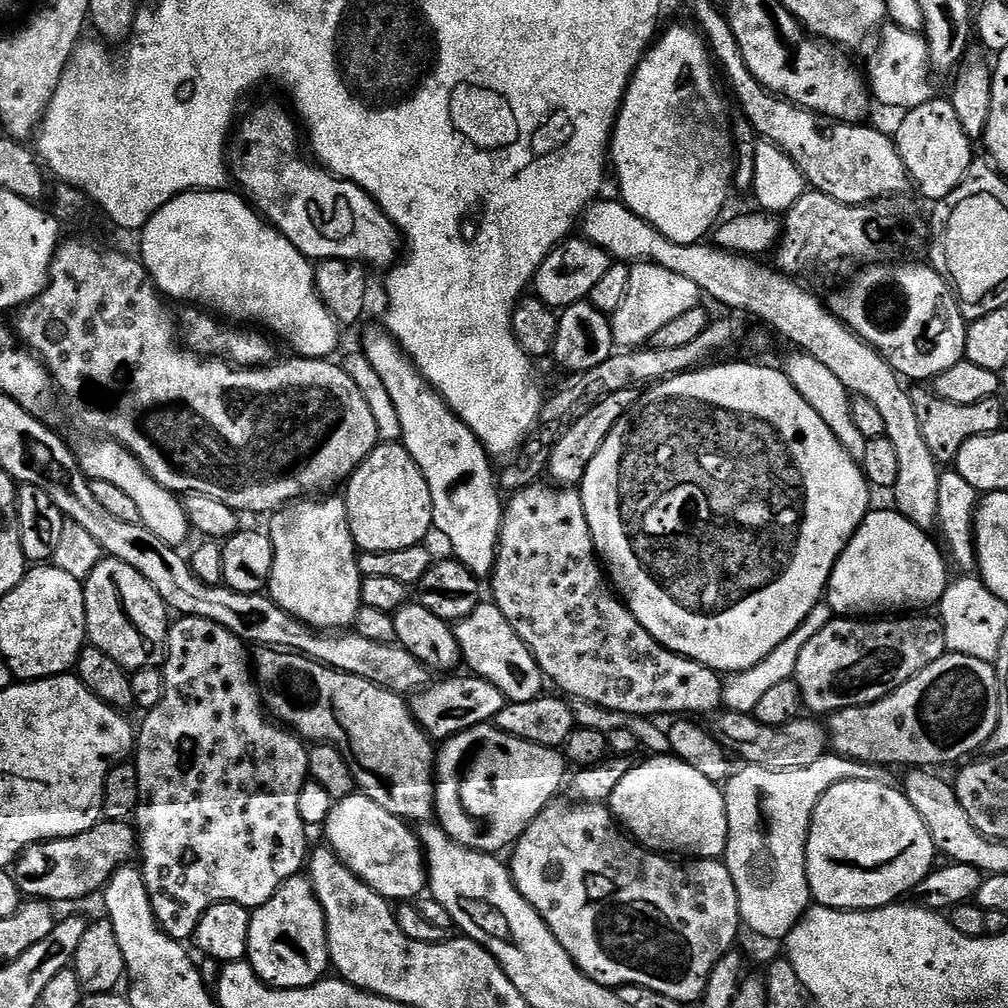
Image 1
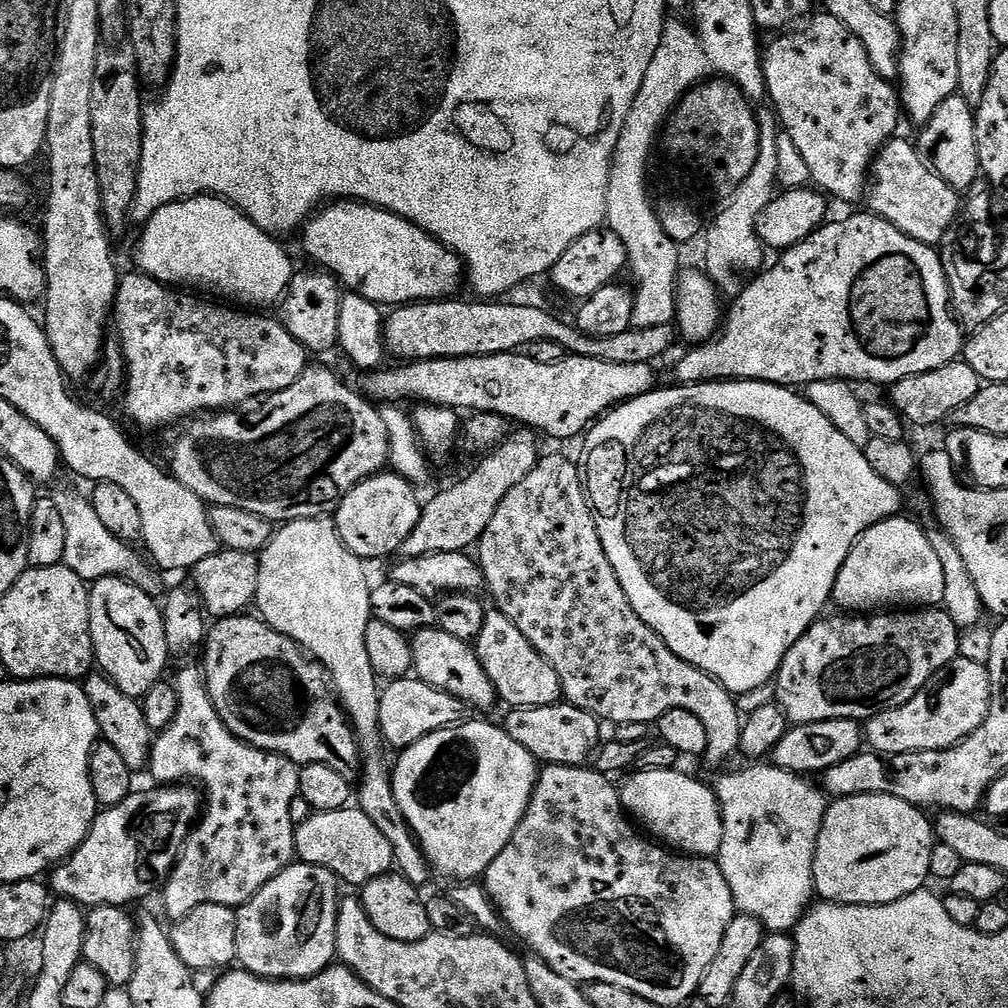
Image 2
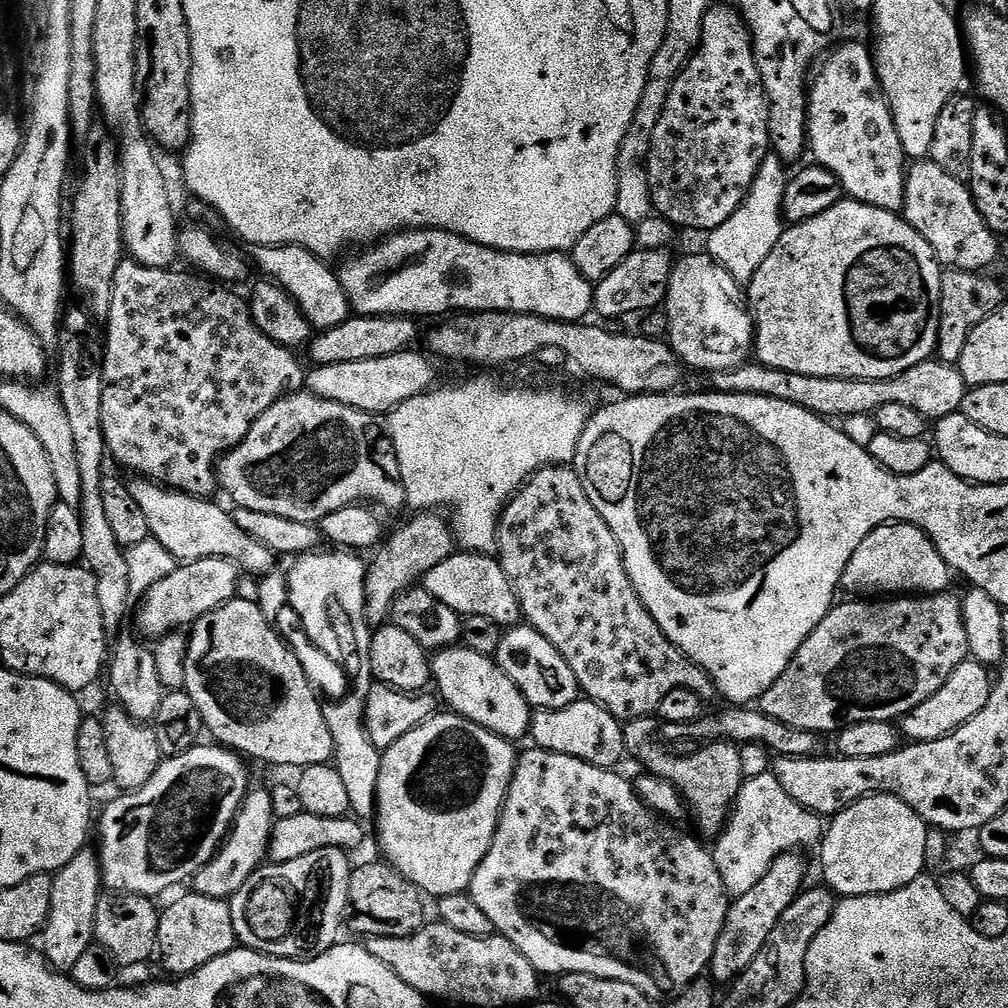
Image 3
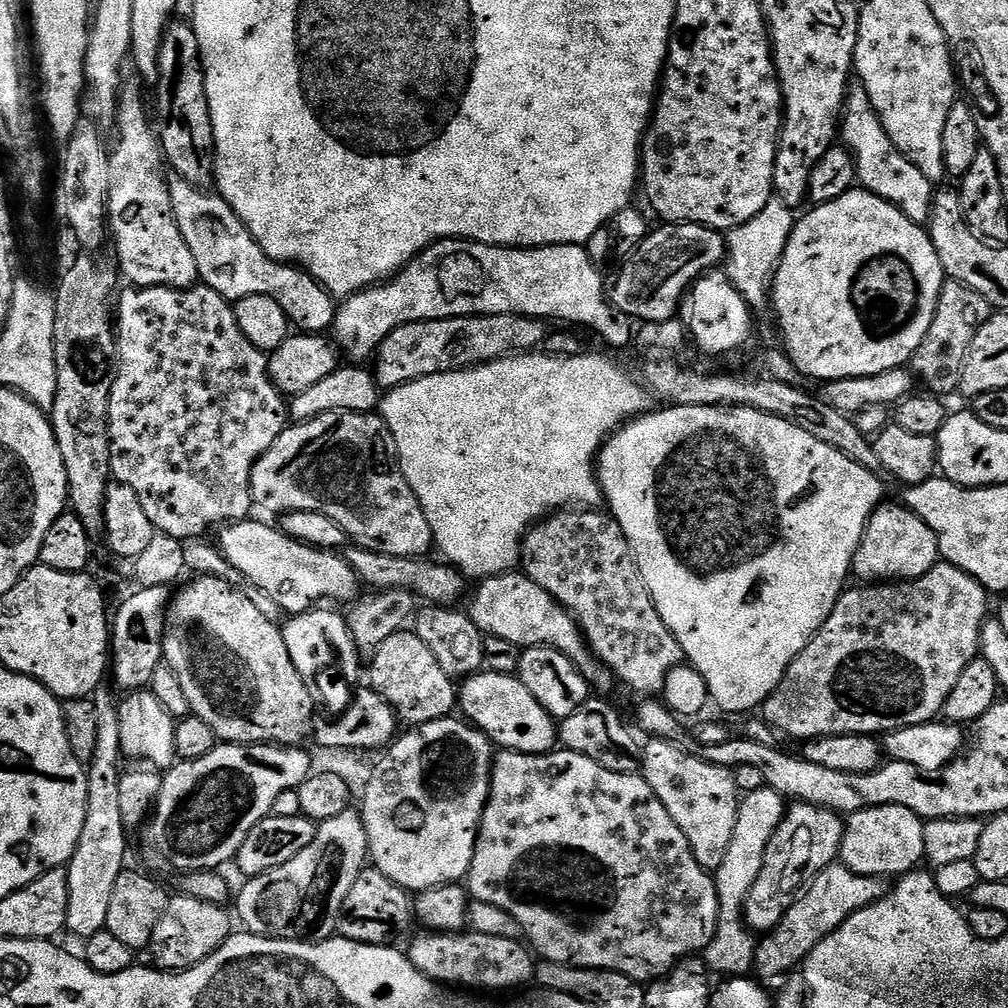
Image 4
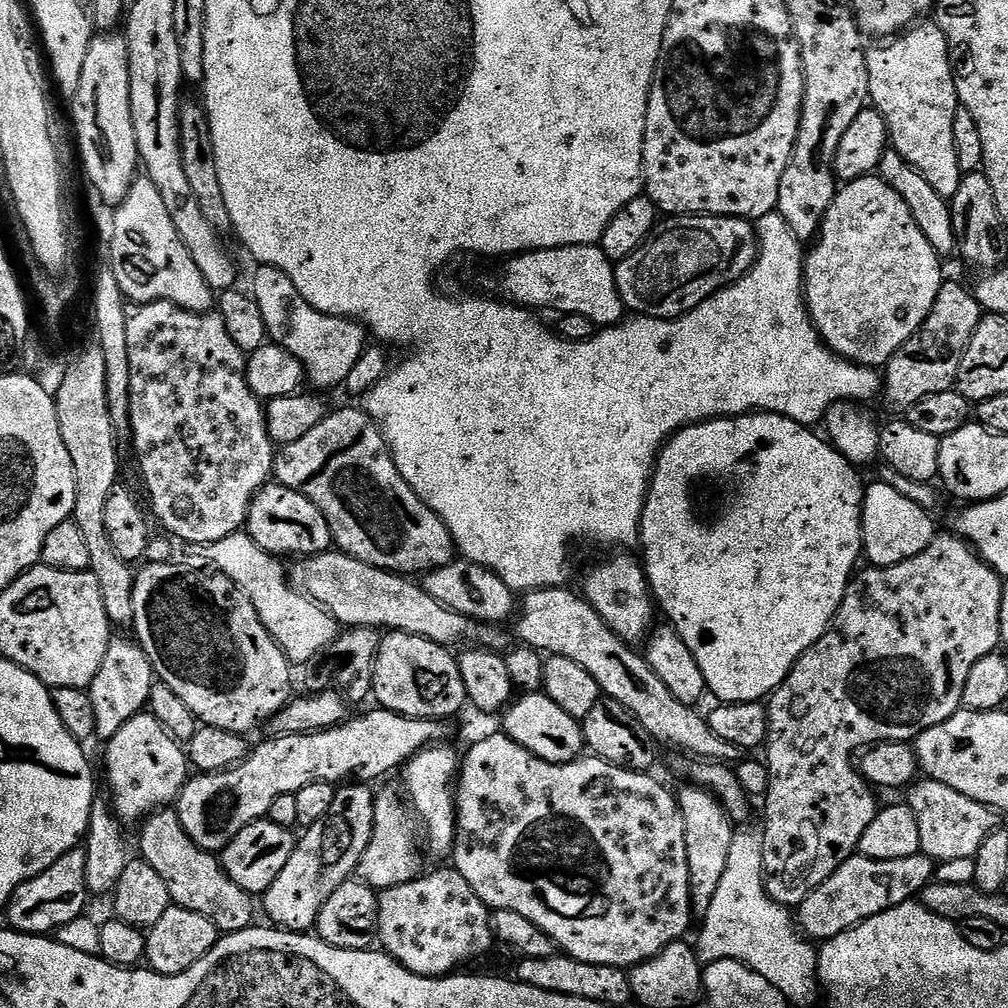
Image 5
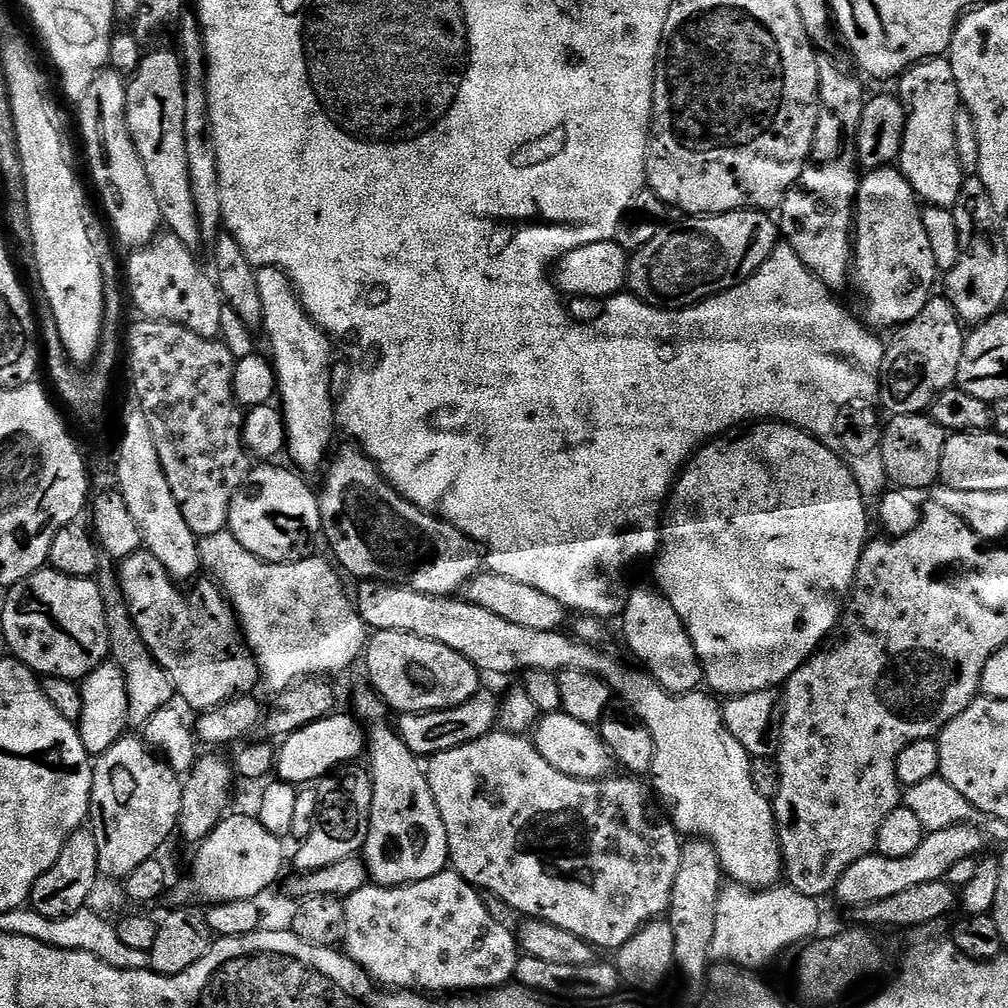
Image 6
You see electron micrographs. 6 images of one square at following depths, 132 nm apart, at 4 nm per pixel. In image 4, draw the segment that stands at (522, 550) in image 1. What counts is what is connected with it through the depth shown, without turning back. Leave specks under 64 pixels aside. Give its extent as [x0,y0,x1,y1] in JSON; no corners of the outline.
[522,510,742,874]

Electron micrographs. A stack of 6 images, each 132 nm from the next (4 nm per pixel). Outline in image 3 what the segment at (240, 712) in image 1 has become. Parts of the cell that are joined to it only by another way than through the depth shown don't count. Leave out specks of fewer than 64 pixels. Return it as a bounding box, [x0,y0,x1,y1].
[194,787,277,900]

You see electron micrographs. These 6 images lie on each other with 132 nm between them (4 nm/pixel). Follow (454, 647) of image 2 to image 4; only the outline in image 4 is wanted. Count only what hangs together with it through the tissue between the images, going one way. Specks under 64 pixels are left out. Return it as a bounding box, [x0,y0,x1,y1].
[458,670,557,756]

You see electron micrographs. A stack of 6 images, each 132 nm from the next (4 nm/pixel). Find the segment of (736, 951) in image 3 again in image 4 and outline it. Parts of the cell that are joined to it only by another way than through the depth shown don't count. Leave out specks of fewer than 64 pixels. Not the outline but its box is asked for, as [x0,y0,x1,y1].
[744,802,845,934]

